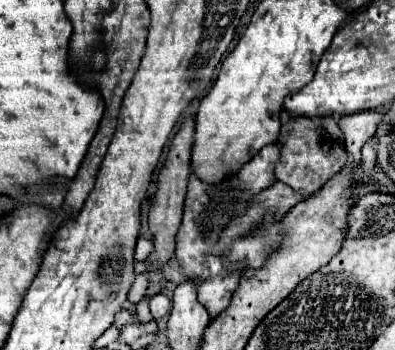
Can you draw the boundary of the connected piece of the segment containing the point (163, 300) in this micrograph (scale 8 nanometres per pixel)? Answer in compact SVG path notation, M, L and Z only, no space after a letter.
M156 294L150 298L150 310L152 310L152 316L154 320L166 316L170 312L170 300L166 294Z

